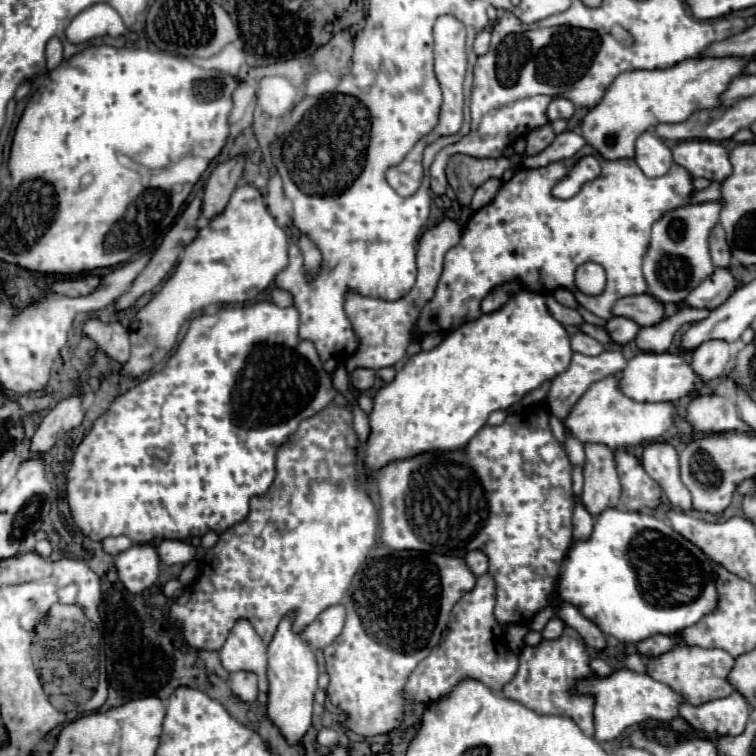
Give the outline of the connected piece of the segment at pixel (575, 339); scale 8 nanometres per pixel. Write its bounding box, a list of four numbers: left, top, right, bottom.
[571,332,605,356]

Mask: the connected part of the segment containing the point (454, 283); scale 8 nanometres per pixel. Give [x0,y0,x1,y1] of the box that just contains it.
[413,154,695,340]

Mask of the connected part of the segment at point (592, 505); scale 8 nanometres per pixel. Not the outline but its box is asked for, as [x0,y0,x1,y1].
[583,444,621,518]

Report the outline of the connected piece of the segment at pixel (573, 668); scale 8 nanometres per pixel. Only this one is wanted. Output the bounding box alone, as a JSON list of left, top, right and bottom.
[503,626,597,736]

